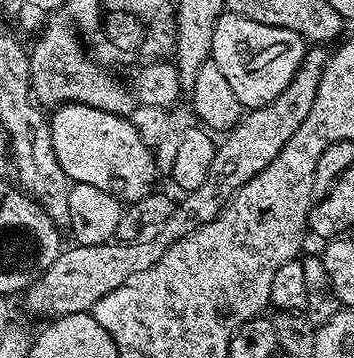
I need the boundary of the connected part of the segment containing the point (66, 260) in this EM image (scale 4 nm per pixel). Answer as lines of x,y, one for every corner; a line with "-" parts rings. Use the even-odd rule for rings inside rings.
312,45
303,55
299,71
295,73
293,80
289,80
289,88
285,88
285,92
281,92
277,100
248,109
244,113
239,123
224,137
227,139
216,145
209,176
205,176
198,188
186,191
182,195
183,199
178,199
173,216
169,216
165,228
161,228
154,240
148,240
145,244
112,240
92,246
75,244
72,245
72,250
64,249
57,256
57,260
53,260
53,264
49,264
49,268
28,285
22,295
24,308
29,313
43,318
42,320
94,311
101,296
109,296
113,288
121,288
121,284
133,280
133,276
149,272
149,268
153,268
153,264
161,260
161,256
173,243
209,224
209,220
213,220
222,212
225,204
245,183
275,159
277,152
281,152
281,148
285,148
285,144
289,142
289,136
293,136
293,132
301,128
305,116
309,116
309,108
313,108
317,84
321,82
321,72
328,57
329,50
326,45

